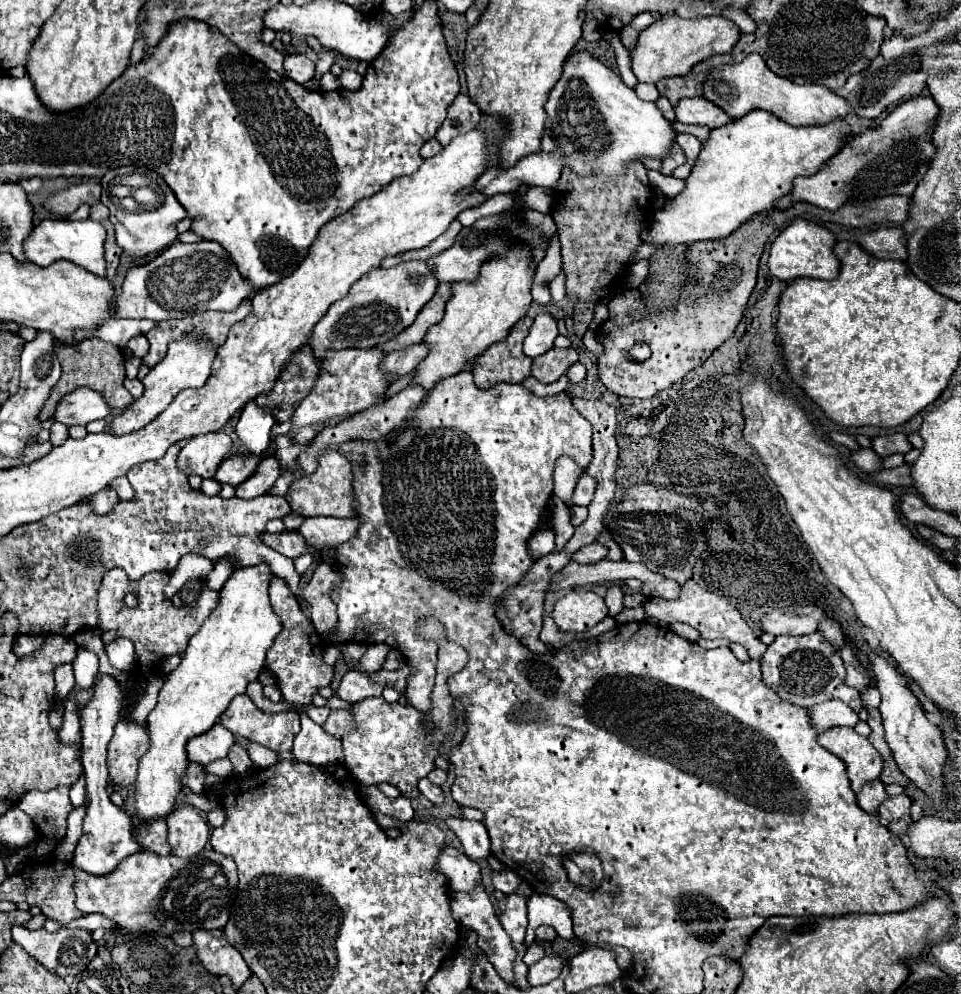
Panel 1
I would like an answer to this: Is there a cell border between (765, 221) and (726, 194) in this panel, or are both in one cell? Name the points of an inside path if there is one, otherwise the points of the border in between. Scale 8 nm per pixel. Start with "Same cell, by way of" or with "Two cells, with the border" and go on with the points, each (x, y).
Two cells, with the border (687, 246), (699, 241), (727, 238), (736, 228), (739, 228), (739, 225), (750, 220), (752, 216), (763, 211), (773, 211), (774, 209)

